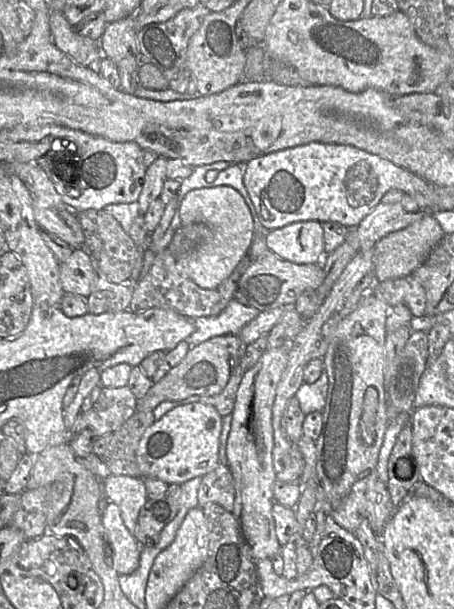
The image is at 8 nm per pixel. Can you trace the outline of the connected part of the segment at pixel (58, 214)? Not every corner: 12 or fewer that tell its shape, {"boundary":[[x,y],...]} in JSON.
{"boundary":[[34,203],[42,229],[74,250],[85,246],[80,221],[72,210]]}

